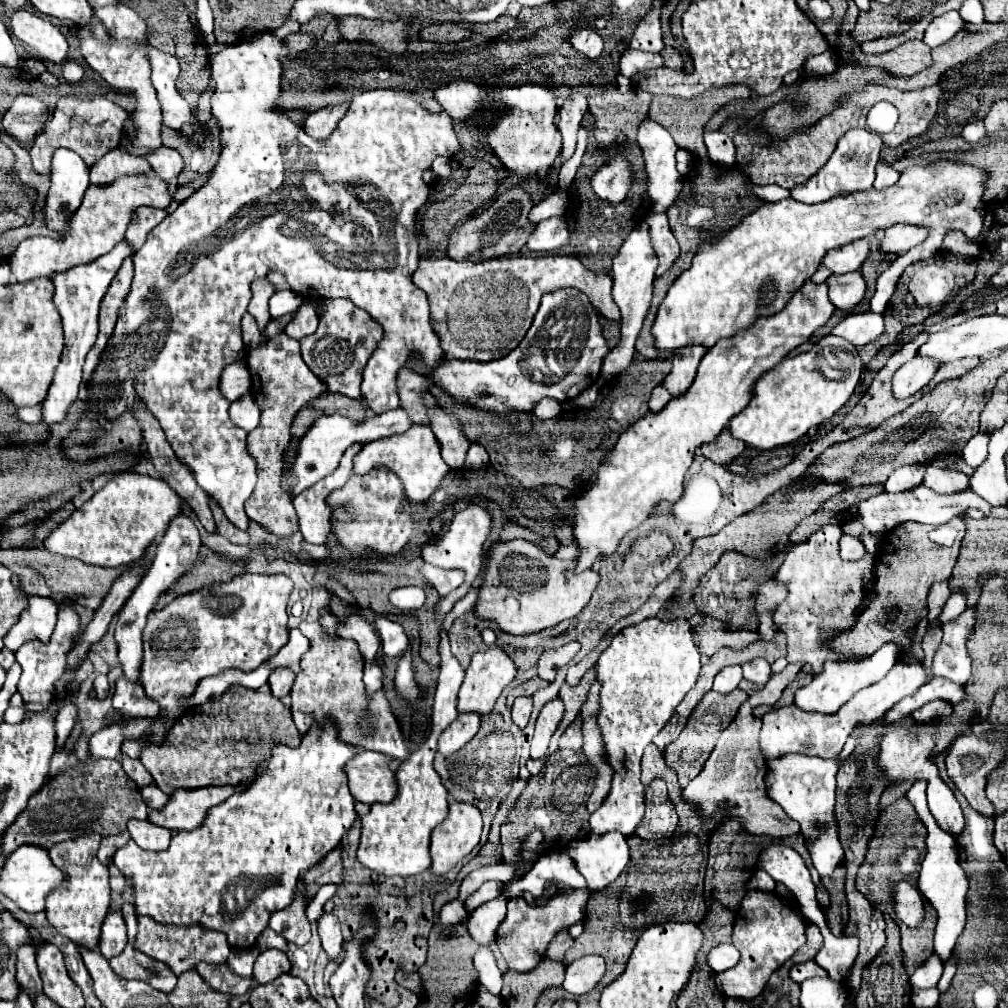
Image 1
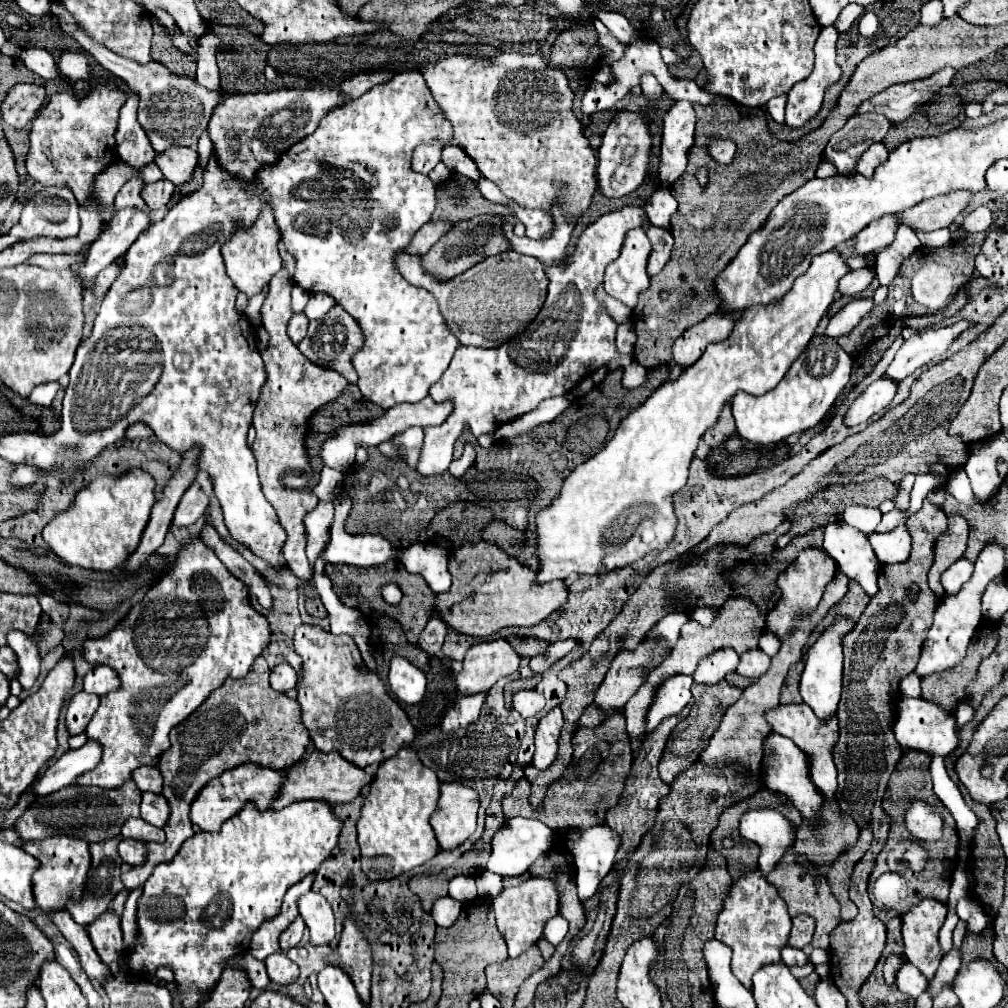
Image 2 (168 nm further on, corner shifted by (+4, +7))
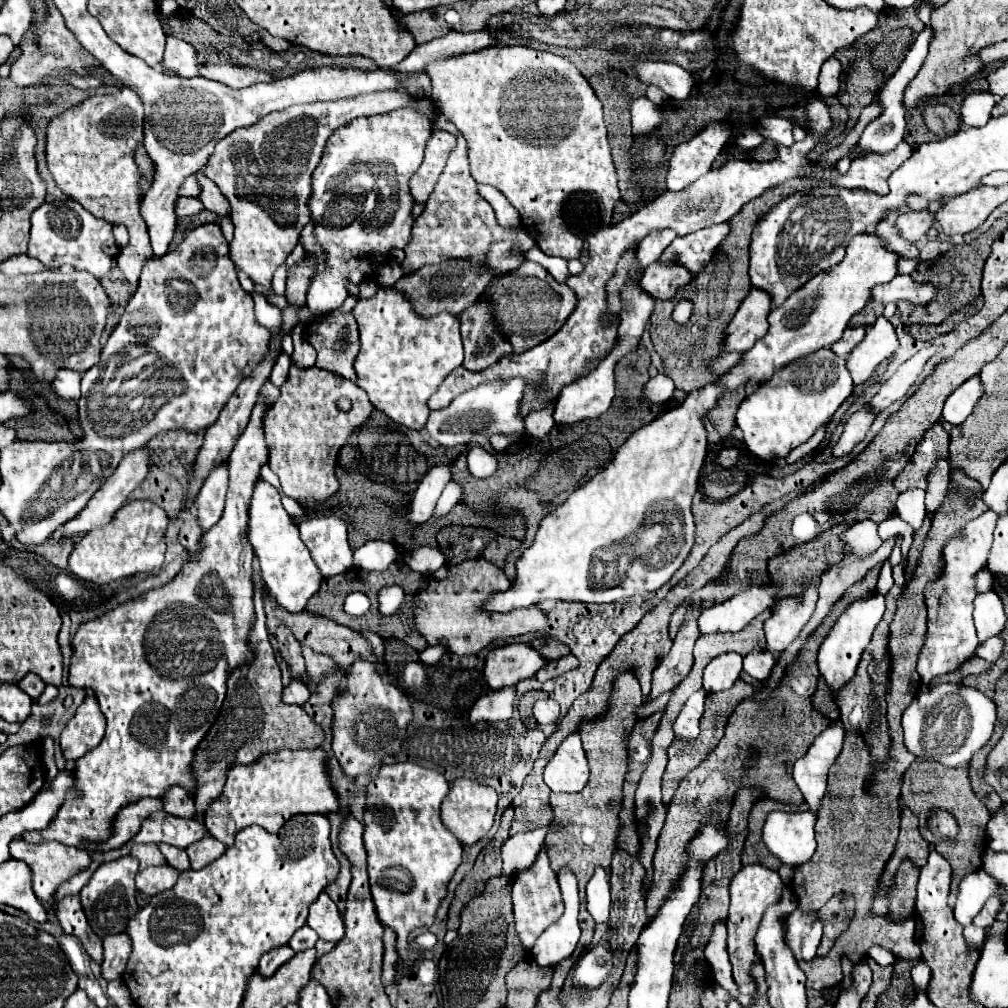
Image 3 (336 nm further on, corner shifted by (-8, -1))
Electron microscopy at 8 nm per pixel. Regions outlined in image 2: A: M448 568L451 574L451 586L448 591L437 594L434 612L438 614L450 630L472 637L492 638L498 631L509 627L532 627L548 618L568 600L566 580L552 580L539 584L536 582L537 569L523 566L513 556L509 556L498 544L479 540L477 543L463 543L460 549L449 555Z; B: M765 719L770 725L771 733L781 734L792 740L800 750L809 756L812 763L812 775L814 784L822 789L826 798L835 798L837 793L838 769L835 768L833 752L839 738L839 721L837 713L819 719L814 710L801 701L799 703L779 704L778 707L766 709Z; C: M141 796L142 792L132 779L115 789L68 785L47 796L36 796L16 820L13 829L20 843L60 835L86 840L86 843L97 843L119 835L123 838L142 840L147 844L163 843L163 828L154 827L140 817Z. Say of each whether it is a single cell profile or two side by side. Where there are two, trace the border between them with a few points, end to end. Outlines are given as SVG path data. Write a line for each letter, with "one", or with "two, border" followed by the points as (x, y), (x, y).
A: one
B: one
C: two, border (139, 817), (128, 817), (121, 826), (121, 834)

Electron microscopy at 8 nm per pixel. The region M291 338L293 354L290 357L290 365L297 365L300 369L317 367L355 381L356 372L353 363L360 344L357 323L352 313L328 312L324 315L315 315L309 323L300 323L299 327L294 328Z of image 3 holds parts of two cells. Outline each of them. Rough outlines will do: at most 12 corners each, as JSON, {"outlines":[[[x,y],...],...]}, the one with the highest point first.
{"outlines":[[[352,313],[303,323],[315,367],[355,381],[360,347]],[[303,323],[294,328],[290,365],[315,367],[317,354]]]}

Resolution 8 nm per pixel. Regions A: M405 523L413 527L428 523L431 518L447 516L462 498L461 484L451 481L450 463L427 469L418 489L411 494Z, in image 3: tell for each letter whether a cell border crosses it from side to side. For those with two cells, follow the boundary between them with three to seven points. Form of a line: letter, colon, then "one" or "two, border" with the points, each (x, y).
A: two, border (450, 480), (437, 498), (431, 517)

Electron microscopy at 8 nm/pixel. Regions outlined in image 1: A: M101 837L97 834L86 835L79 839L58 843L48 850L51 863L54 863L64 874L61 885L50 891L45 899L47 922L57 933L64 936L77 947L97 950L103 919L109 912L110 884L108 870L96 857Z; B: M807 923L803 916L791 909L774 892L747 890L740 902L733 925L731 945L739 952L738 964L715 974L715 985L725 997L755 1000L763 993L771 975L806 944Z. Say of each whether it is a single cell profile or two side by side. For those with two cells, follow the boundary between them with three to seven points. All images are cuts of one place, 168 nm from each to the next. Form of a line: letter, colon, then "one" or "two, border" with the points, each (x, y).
A: one
B: one

